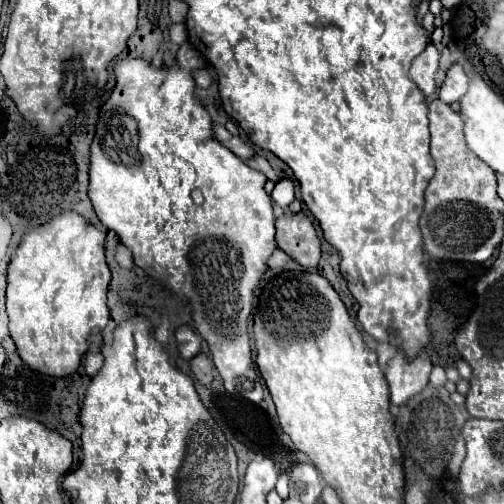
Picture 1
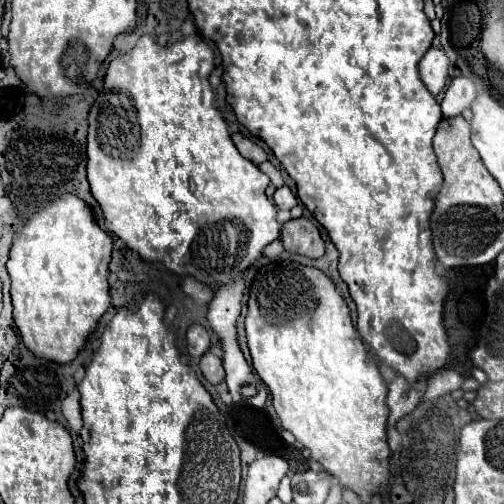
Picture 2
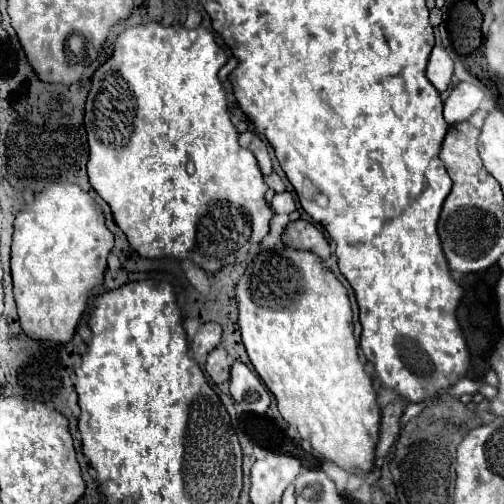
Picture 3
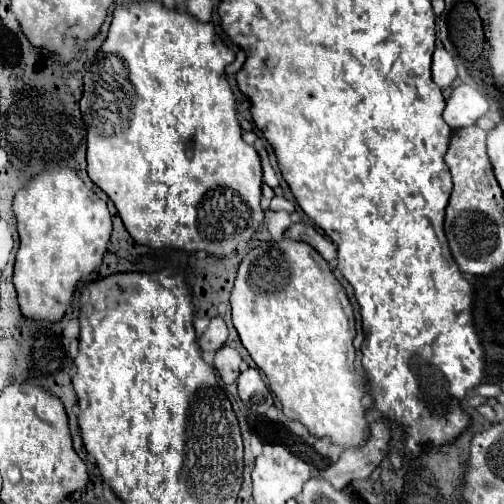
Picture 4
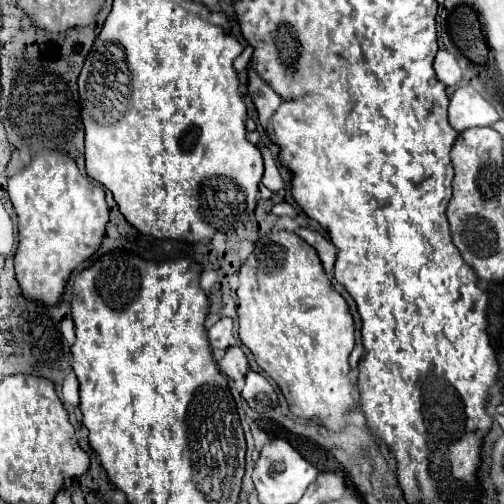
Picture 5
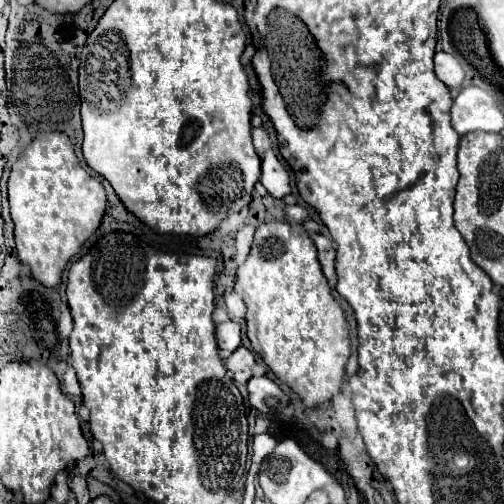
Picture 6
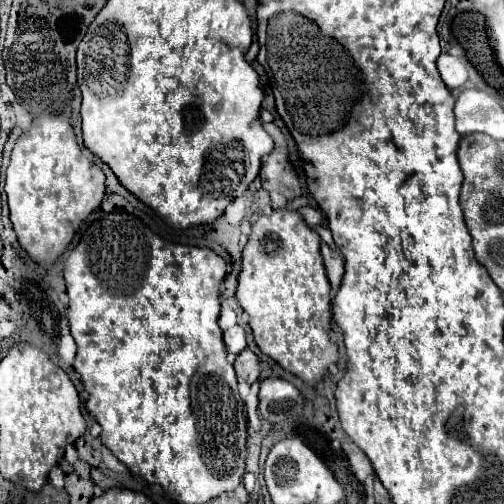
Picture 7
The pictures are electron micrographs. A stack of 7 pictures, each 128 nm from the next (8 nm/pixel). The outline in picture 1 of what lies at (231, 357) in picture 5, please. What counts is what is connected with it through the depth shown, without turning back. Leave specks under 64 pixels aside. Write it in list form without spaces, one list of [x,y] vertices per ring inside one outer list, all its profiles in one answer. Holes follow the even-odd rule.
[[[198,354],[190,360],[190,368],[194,372],[194,376],[198,378],[200,384],[206,384],[210,386],[214,382],[214,376],[216,376],[216,368],[212,364],[212,358],[208,354]]]

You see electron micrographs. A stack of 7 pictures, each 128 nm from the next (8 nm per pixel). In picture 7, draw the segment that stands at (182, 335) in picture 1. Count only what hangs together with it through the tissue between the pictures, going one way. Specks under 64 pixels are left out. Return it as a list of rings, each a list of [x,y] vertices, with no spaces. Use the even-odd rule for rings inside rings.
[[[232,326],[224,332],[224,342],[226,342],[226,348],[228,352],[232,354],[240,354],[244,348],[246,348],[246,334],[244,334],[244,328],[242,326]]]

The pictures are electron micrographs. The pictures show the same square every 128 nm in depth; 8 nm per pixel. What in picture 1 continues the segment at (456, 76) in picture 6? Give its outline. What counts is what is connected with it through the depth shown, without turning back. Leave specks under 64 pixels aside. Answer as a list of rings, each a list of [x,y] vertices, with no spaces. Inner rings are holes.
[[[428,44],[426,50],[414,58],[410,66],[410,78],[418,84],[418,88],[424,92],[424,96],[434,96],[436,94],[436,70],[440,62],[440,52]]]

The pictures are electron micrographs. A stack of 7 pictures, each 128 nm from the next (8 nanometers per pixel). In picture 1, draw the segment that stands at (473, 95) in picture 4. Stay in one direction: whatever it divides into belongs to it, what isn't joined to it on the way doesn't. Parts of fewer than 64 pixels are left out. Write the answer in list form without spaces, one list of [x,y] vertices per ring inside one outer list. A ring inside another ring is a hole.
[[[454,64],[448,72],[446,72],[446,80],[440,88],[440,100],[444,104],[454,104],[454,102],[460,102],[460,98],[464,96],[464,92],[468,92],[468,76],[464,74],[462,66]]]

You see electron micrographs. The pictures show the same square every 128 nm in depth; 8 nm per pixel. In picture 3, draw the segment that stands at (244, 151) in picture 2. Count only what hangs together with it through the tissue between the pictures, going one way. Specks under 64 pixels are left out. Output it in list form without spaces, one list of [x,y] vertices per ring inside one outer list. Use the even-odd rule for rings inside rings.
[[[248,130],[248,132],[240,134],[240,144],[244,148],[248,148],[248,150],[254,152],[254,156],[258,160],[258,166],[260,166],[260,170],[262,170],[264,176],[272,174],[272,162],[270,162],[270,156],[268,156],[268,148],[266,148],[266,144],[254,132]]]

